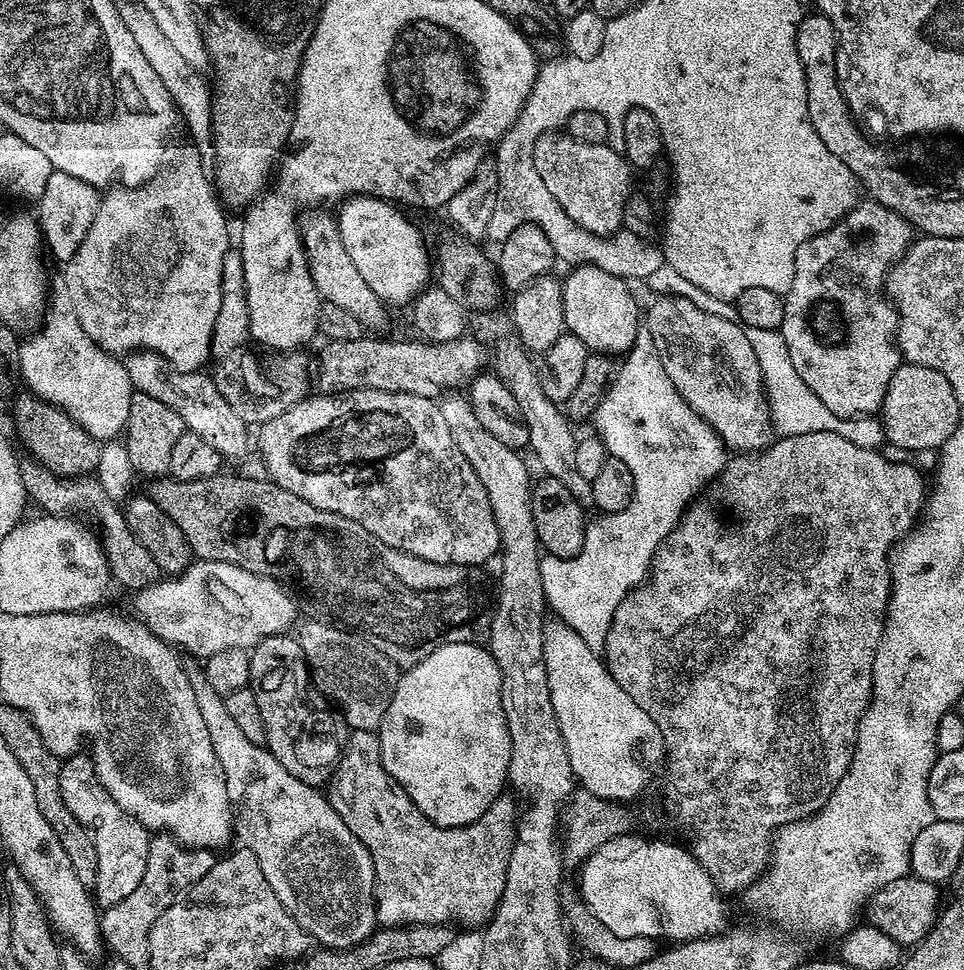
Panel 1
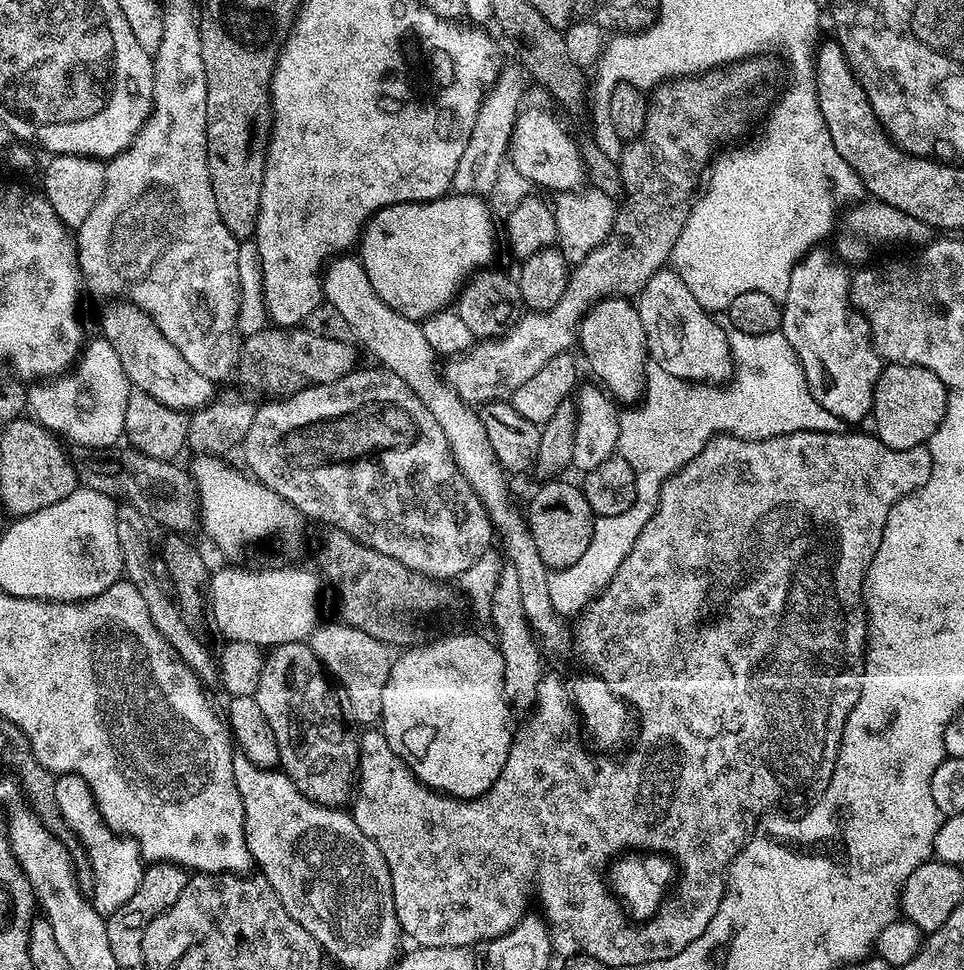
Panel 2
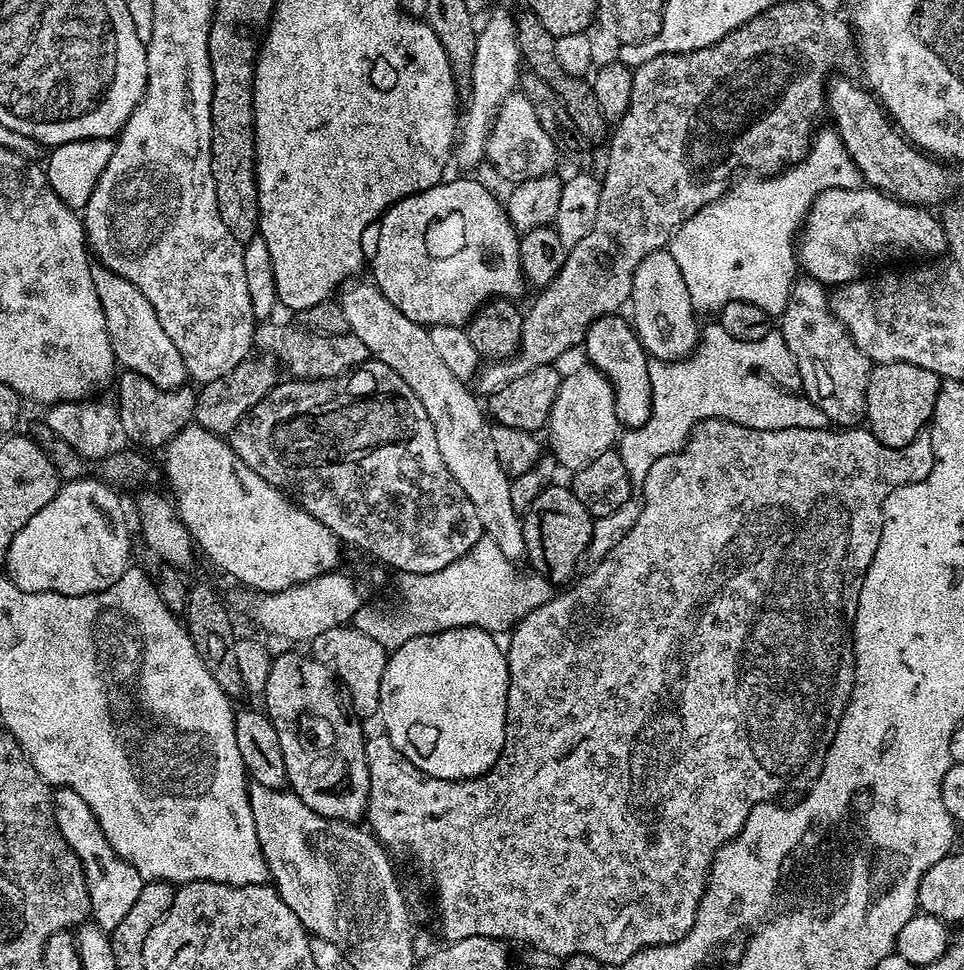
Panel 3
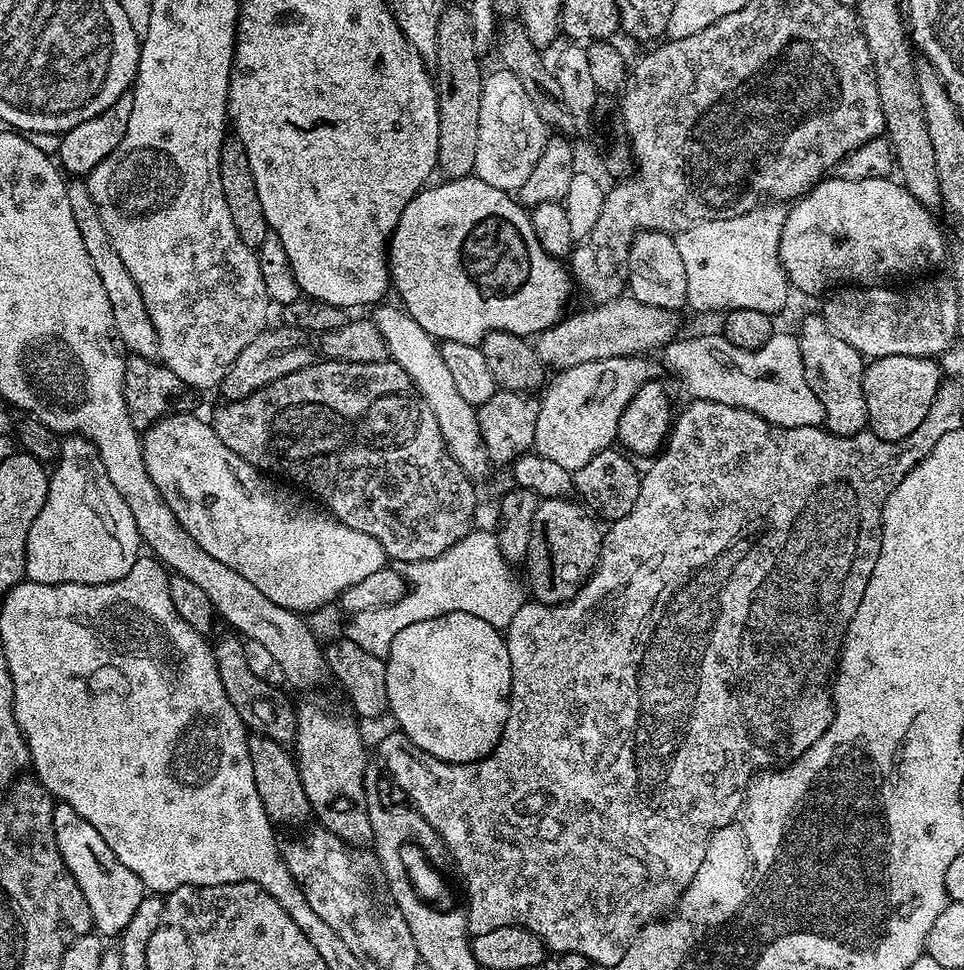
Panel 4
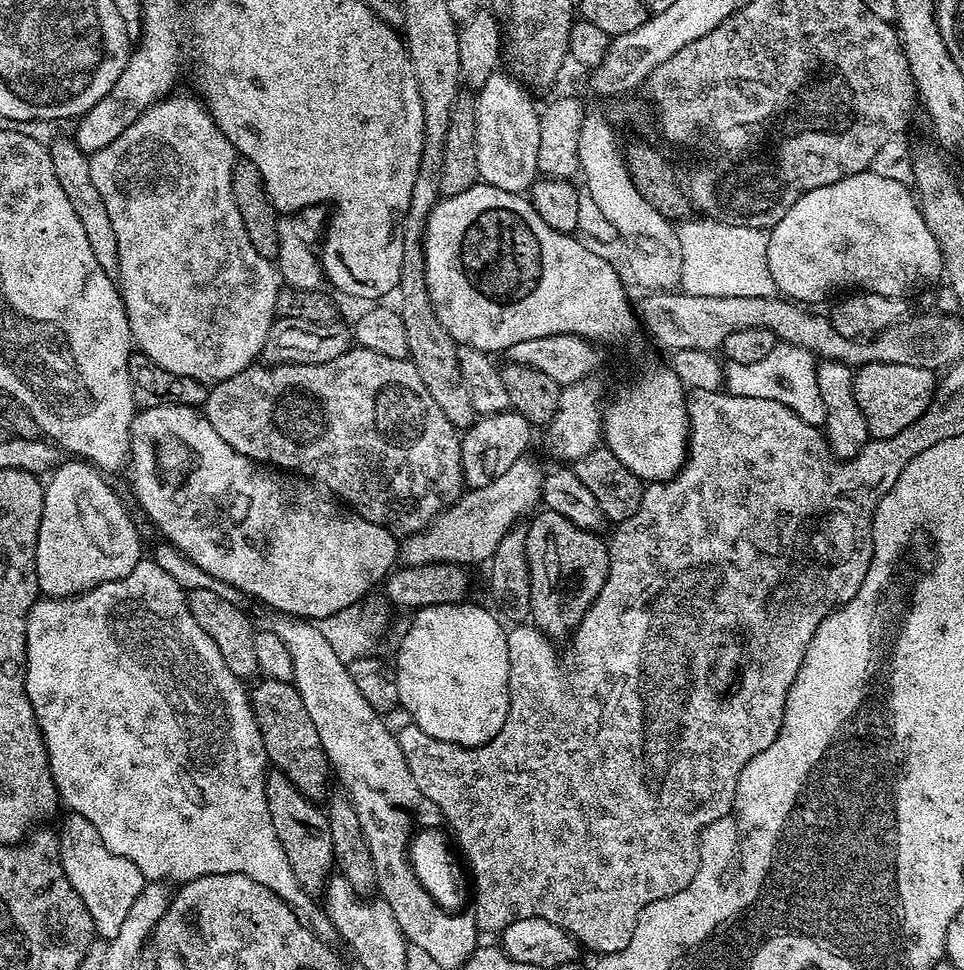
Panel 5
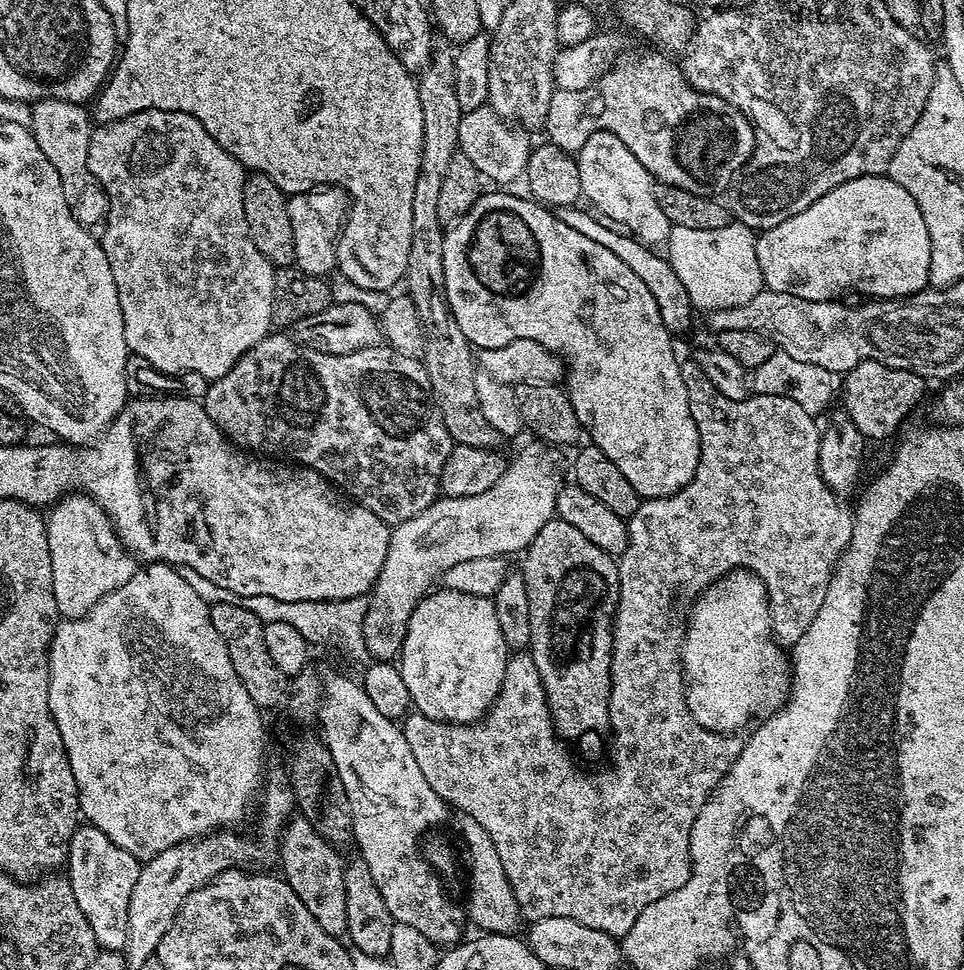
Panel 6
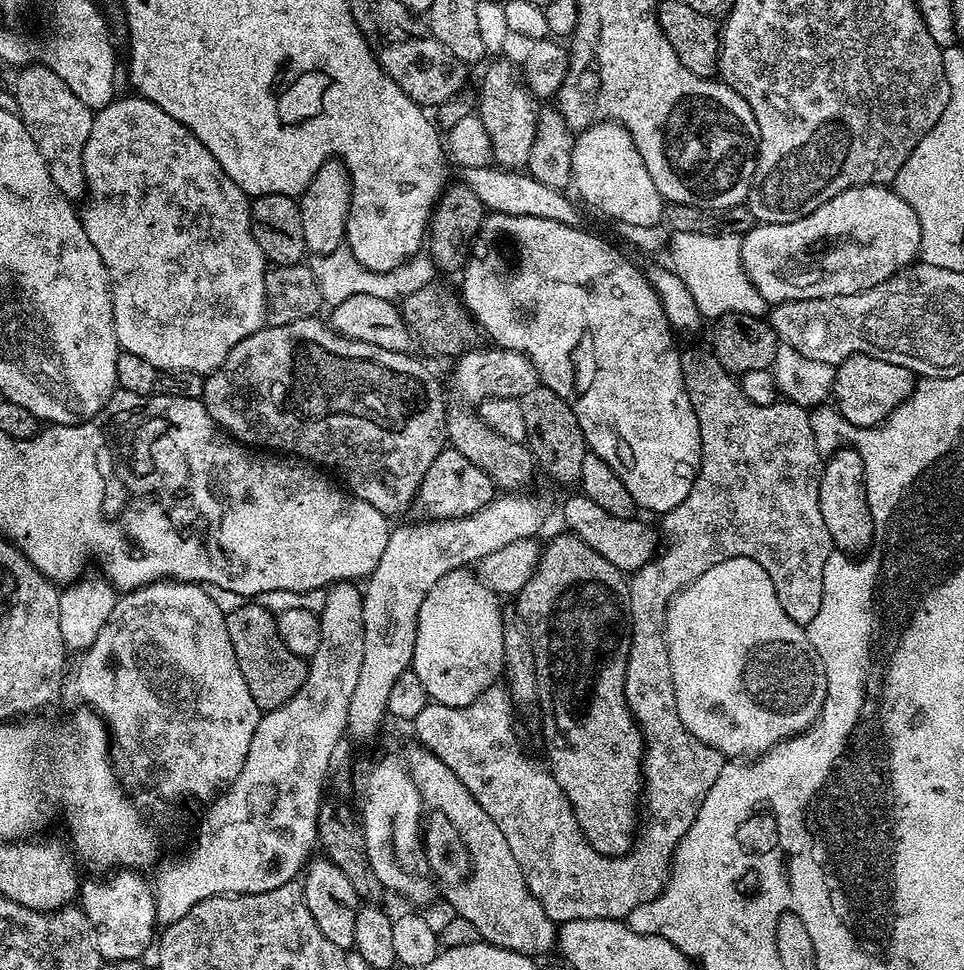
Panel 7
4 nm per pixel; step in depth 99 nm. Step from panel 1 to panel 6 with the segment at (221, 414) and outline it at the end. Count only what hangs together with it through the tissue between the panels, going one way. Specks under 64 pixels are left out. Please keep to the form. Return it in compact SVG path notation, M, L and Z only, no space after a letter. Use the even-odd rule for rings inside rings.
M37 100L31 105L32 121L30 127L38 147L50 166L58 174L58 182L62 182L62 194L66 194L66 206L81 224L99 225L108 215L108 196L104 187L90 174L88 155L90 154L90 138L94 131L94 120L84 104L75 104L65 100Z

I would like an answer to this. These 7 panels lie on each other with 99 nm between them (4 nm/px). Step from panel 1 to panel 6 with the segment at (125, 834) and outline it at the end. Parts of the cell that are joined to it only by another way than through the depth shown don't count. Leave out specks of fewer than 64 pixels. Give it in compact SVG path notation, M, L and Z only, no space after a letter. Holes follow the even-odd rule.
M81 823L70 838L66 879L74 890L82 914L86 914L86 922L90 922L90 930L94 930L97 945L105 952L124 951L130 894L134 894L134 882L138 882L141 867L141 861L136 860L134 854L126 854L126 850L114 846L114 842L92 824Z

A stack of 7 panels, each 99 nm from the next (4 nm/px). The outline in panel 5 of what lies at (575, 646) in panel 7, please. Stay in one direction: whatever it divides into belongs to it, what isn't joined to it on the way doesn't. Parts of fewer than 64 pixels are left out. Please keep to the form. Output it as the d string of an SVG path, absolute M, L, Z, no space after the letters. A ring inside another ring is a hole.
M547 510L537 511L526 527L531 623L549 638L567 637L580 625L586 610L590 610L606 582L608 545L603 539L599 540L601 537L597 533L582 530L582 526L574 526L570 518L562 518L562 514Z

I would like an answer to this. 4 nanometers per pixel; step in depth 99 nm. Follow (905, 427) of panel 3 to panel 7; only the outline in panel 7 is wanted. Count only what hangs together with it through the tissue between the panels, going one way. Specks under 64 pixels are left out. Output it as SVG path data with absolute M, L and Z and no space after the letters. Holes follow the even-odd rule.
M866 354L846 358L841 364L835 365L835 369L831 399L836 411L855 428L874 428L881 424L918 383L917 377L906 370L906 366L894 366L894 362L882 362L882 358Z

